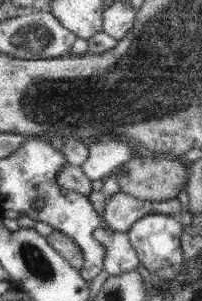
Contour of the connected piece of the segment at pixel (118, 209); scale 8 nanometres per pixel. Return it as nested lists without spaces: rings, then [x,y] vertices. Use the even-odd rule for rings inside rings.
[[[118,191],[106,201],[102,218],[114,231],[126,233],[137,219],[151,214],[167,214],[178,217],[183,211],[177,197],[163,201],[139,200]]]

